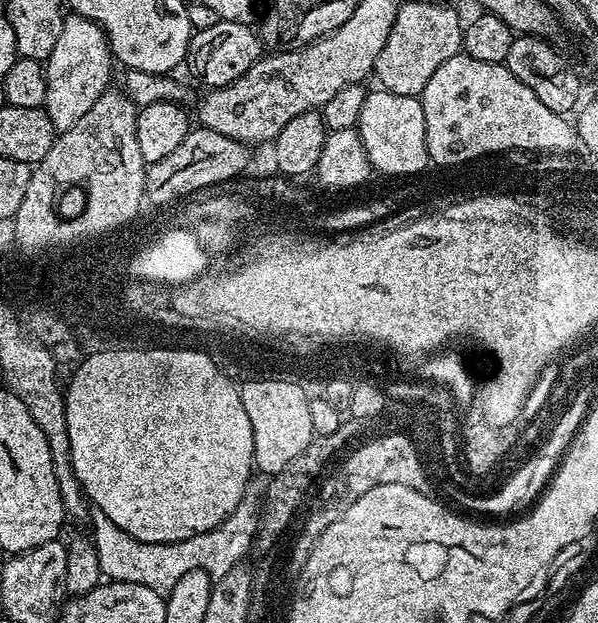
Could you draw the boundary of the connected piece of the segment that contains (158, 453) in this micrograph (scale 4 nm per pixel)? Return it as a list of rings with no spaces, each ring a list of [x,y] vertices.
[[[149,351],[143,359],[88,359],[82,358],[77,368],[73,371],[69,383],[67,379],[67,390],[65,391],[65,412],[67,413],[67,437],[71,441],[71,461],[75,469],[75,477],[79,477],[81,488],[85,490],[85,494],[89,496],[89,502],[93,507],[103,509],[103,513],[107,513],[107,517],[111,517],[111,521],[115,521],[115,525],[119,525],[119,529],[123,529],[123,533],[131,533],[131,537],[135,537],[144,543],[174,543],[175,541],[183,541],[187,537],[195,537],[199,533],[207,533],[211,529],[215,529],[224,521],[229,514],[235,509],[235,505],[239,505],[239,501],[245,492],[245,486],[248,485],[251,476],[254,474],[253,465],[253,434],[251,429],[245,423],[245,416],[239,413],[236,398],[231,393],[228,384],[221,383],[218,375],[213,375],[213,371],[209,367],[205,367],[203,359],[189,359],[189,355],[185,351]]]

